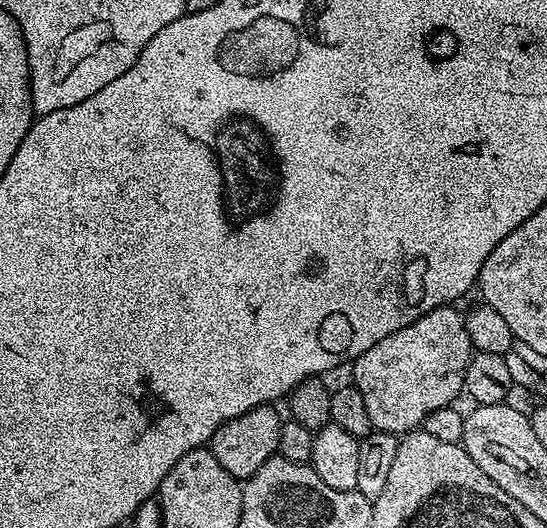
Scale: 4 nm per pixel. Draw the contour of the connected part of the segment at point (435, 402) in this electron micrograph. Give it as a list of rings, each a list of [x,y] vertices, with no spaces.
[[[455,306],[439,307],[430,313],[420,315],[406,329],[398,329],[398,333],[390,333],[390,337],[382,337],[378,345],[370,345],[366,353],[351,360],[351,384],[362,393],[363,404],[373,428],[388,431],[397,437],[415,431],[423,424],[424,419],[434,409],[453,406],[456,398],[464,391],[464,378],[468,362],[472,360],[474,348],[470,341],[470,333],[466,333],[464,315],[456,312]]]

